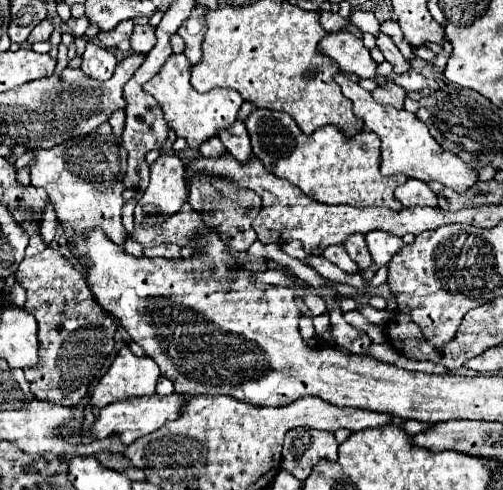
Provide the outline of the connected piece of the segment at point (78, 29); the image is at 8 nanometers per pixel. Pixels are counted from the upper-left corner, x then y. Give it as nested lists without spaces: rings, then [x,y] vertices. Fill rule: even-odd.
[[[70,17],[66,23],[68,23],[68,27],[72,29],[72,33],[74,33],[76,37],[84,35],[84,31],[86,31],[86,29],[88,29],[88,25],[90,25],[90,23],[88,23],[88,17],[80,17],[80,19]]]

